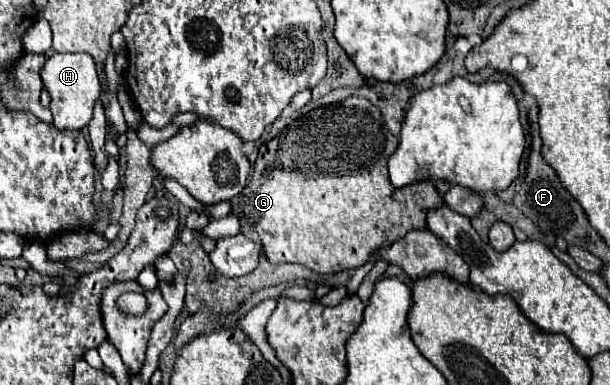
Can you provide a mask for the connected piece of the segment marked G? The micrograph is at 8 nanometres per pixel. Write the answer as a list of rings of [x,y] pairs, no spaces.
[[[350,96],[342,102],[310,110],[260,146],[244,192],[232,198],[232,214],[240,220],[240,226],[248,236],[258,236],[270,262],[302,264],[316,274],[342,272],[360,268],[376,248],[392,246],[410,230],[428,228],[426,214],[428,210],[434,210],[438,202],[442,206],[442,196],[434,182],[426,180],[406,188],[394,188],[390,184],[386,160],[398,148],[398,138],[390,134],[386,124],[370,122],[384,122],[380,110],[366,98]]]

